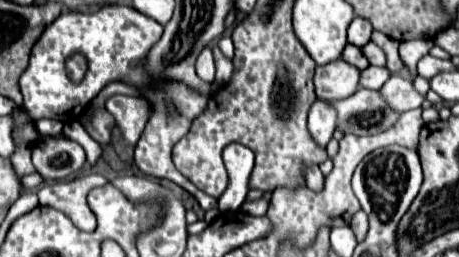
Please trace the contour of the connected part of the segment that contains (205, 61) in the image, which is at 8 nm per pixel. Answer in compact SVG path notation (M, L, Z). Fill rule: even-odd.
M205 47L197 59L197 75L207 81L207 83L213 83L215 81L215 63L213 63L213 53L211 53L211 47Z

